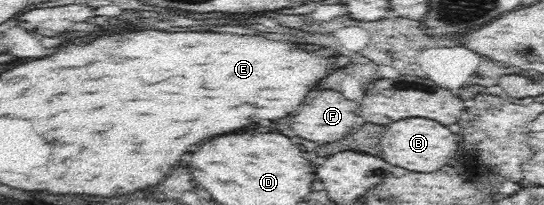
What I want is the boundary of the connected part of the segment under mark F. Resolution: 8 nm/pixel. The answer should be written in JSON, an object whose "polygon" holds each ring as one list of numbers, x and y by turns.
{"polygon":[[323,90,321,96,293,116,291,126,297,136,313,140,319,146,335,142,351,134,357,126,355,117,359,115,358,106,340,91]]}

